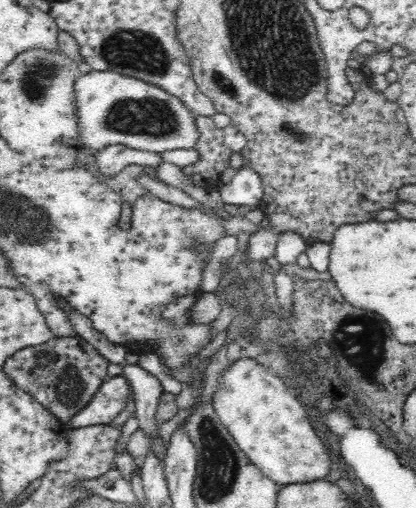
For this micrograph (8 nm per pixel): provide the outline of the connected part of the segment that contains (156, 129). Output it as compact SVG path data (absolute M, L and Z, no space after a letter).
M113 72L81 75L74 85L78 141L90 153L122 144L140 151L190 149L198 137L194 114L176 97L155 85Z

